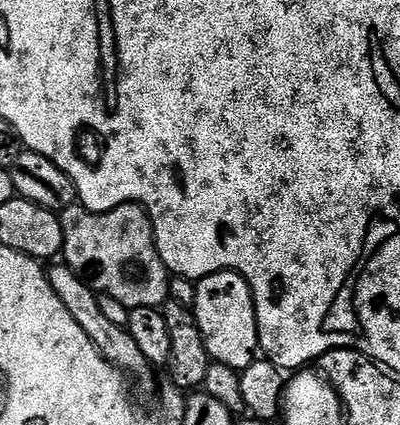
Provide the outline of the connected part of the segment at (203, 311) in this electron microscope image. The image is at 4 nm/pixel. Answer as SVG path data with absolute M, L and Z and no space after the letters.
M218 270L215 274L197 279L193 292L194 319L210 354L210 361L228 364L228 368L239 372L248 369L259 357L260 347L254 293L250 291L246 279L236 270Z

